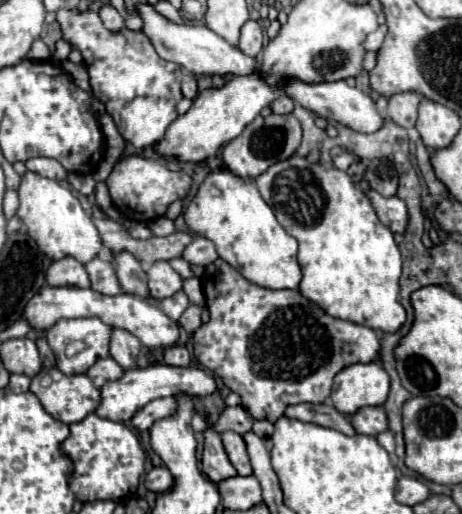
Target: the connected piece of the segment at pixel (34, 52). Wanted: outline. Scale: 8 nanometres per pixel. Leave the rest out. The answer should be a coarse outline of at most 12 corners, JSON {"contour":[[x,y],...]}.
{"contour":[[36,39],[28,57],[46,61],[52,51],[42,39]]}

